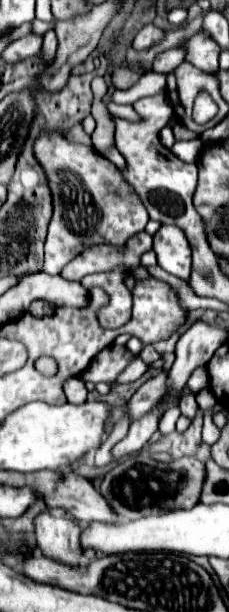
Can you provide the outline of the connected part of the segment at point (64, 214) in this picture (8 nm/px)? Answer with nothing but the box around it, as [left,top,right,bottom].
[34,131,148,275]

